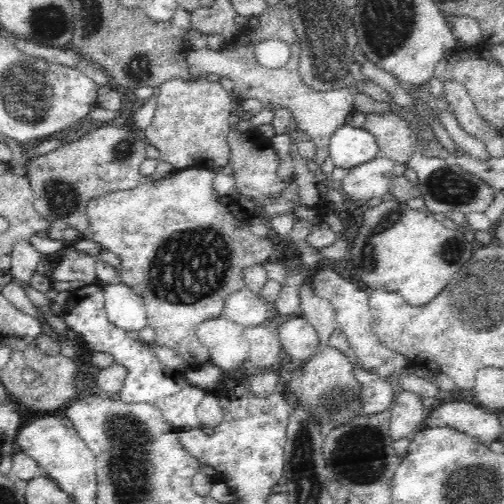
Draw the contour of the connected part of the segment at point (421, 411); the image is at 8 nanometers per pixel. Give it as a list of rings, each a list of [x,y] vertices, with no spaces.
[[[396,388],[394,400],[388,406],[392,420],[390,420],[390,434],[392,438],[404,440],[404,438],[412,438],[418,430],[422,430],[422,424],[426,422],[430,410],[426,410],[422,406],[422,396],[404,388]]]

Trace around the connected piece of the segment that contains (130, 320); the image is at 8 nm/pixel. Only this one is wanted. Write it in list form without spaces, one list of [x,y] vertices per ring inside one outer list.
[[[122,282],[104,286],[106,296],[106,312],[110,324],[124,328],[126,332],[140,332],[144,326],[148,326],[148,312],[142,302],[142,296],[136,296],[136,292]]]

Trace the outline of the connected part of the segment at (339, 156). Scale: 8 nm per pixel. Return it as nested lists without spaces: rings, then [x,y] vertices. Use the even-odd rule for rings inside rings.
[[[342,126],[332,136],[328,152],[336,168],[352,170],[356,166],[376,160],[380,154],[380,144],[378,144],[378,138],[364,128]]]

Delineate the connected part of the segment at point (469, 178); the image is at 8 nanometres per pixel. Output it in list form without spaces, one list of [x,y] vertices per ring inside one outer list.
[[[416,152],[406,166],[408,166],[408,170],[416,172],[418,182],[420,182],[420,188],[418,188],[420,198],[424,200],[426,208],[432,214],[448,214],[448,212],[458,212],[458,214],[482,212],[484,214],[488,210],[488,206],[492,204],[494,194],[498,192],[498,188],[488,184],[484,178],[462,170],[454,162],[454,156],[450,156],[450,158],[428,158],[428,156],[422,156],[420,152]]]

